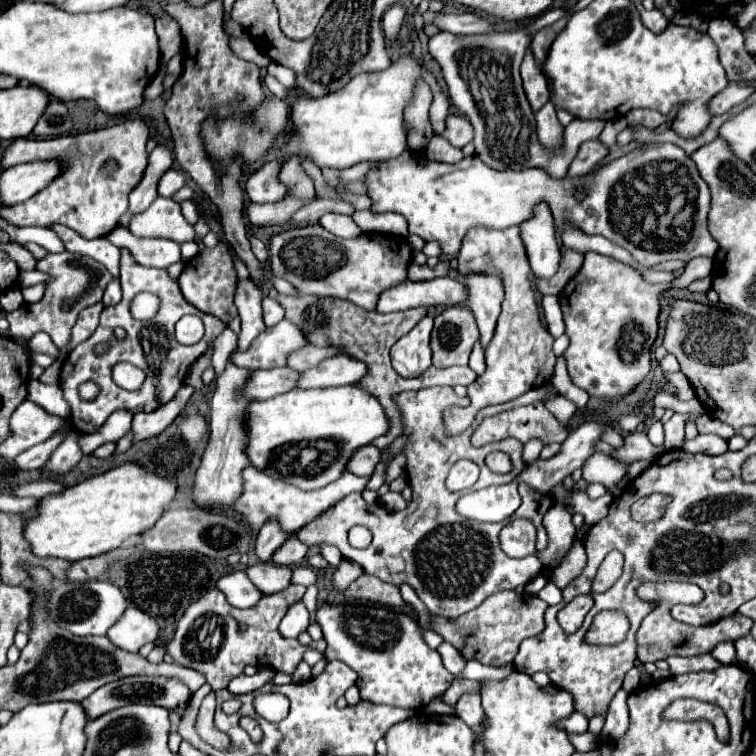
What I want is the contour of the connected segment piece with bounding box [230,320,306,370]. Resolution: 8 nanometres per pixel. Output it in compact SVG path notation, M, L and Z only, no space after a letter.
M282 320L274 328L266 328L248 350L234 350L230 354L232 364L246 370L260 370L260 368L276 368L286 364L286 354L304 346L304 334L288 320Z

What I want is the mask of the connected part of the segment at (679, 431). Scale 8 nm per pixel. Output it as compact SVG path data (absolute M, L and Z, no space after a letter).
M674 414L666 424L664 424L664 432L666 432L666 448L678 448L678 444L684 442L684 422L686 418L698 418L700 414Z

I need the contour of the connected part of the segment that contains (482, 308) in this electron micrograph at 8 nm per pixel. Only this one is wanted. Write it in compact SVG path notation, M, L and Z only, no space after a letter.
M468 274L466 290L468 290L468 308L472 310L478 322L480 340L482 346L486 348L494 334L494 326L500 316L500 304L504 300L502 280L494 274Z

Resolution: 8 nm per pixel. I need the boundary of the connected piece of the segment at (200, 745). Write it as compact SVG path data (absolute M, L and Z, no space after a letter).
M204 684L202 688L198 688L198 690L190 696L188 706L186 706L186 710L184 710L184 714L182 714L182 720L180 720L180 726L178 726L178 734L182 736L182 740L190 742L190 744L192 744L194 748L198 748L200 752L202 752L202 750L216 750L216 748L212 748L210 744L206 744L204 740L200 740L200 736L198 736L196 730L194 730L194 722L196 722L196 714L198 714L200 702L202 702L210 692L212 692L210 686Z

